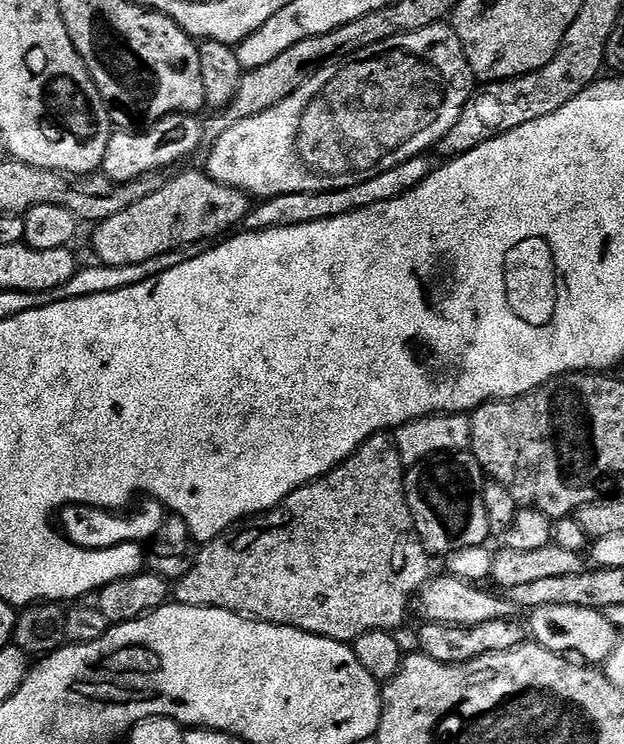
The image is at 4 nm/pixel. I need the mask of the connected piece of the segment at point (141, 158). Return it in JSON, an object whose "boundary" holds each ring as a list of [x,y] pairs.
{"boundary":[[[177,114],[162,118],[157,124],[151,125],[141,136],[132,132],[113,131],[110,146],[106,146],[106,158],[102,165],[103,175],[113,184],[129,184],[139,176],[149,176],[151,172],[163,173],[164,168],[172,168],[179,160],[187,158],[202,145],[204,124],[196,121],[192,114]]]}

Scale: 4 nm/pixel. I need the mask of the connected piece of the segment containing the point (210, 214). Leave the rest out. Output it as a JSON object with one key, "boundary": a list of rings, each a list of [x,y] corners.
{"boundary":[[[203,171],[184,172],[165,182],[158,194],[134,202],[130,210],[122,210],[114,218],[99,221],[92,236],[92,248],[103,267],[134,266],[159,256],[171,256],[177,251],[175,248],[184,248],[187,244],[215,241],[228,234],[223,232],[230,231],[235,224],[243,225],[249,211],[249,197],[238,189],[214,182]]]}

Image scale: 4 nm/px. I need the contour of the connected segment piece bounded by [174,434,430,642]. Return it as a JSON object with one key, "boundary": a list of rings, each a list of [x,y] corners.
{"boundary":[[[377,434],[370,437],[349,460],[337,466],[333,472],[327,472],[325,476],[321,476],[319,480],[314,480],[310,484],[303,484],[301,488],[294,490],[281,504],[277,504],[269,512],[251,517],[239,526],[223,532],[221,536],[215,536],[214,539],[207,541],[201,547],[204,549],[198,554],[195,553],[190,574],[175,581],[175,603],[199,608],[225,608],[231,612],[239,612],[241,616],[253,620],[262,620],[266,624],[281,624],[287,628],[297,628],[322,638],[345,642],[354,641],[362,634],[374,630],[392,632],[403,627],[409,619],[407,618],[408,607],[411,604],[413,607],[414,601],[420,595],[420,589],[430,579],[428,564],[424,561],[424,559],[429,559],[430,553],[422,546],[412,521],[408,499],[404,493],[405,475],[406,466],[402,462],[395,439],[388,434]]]}

